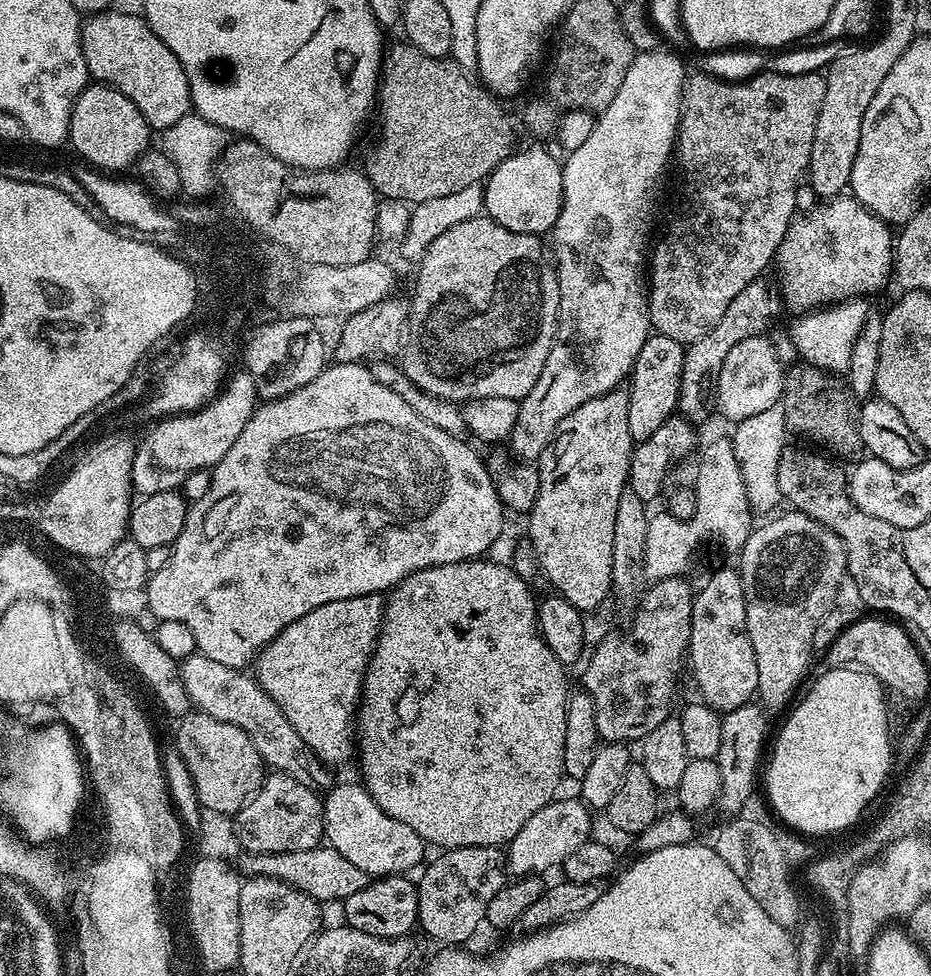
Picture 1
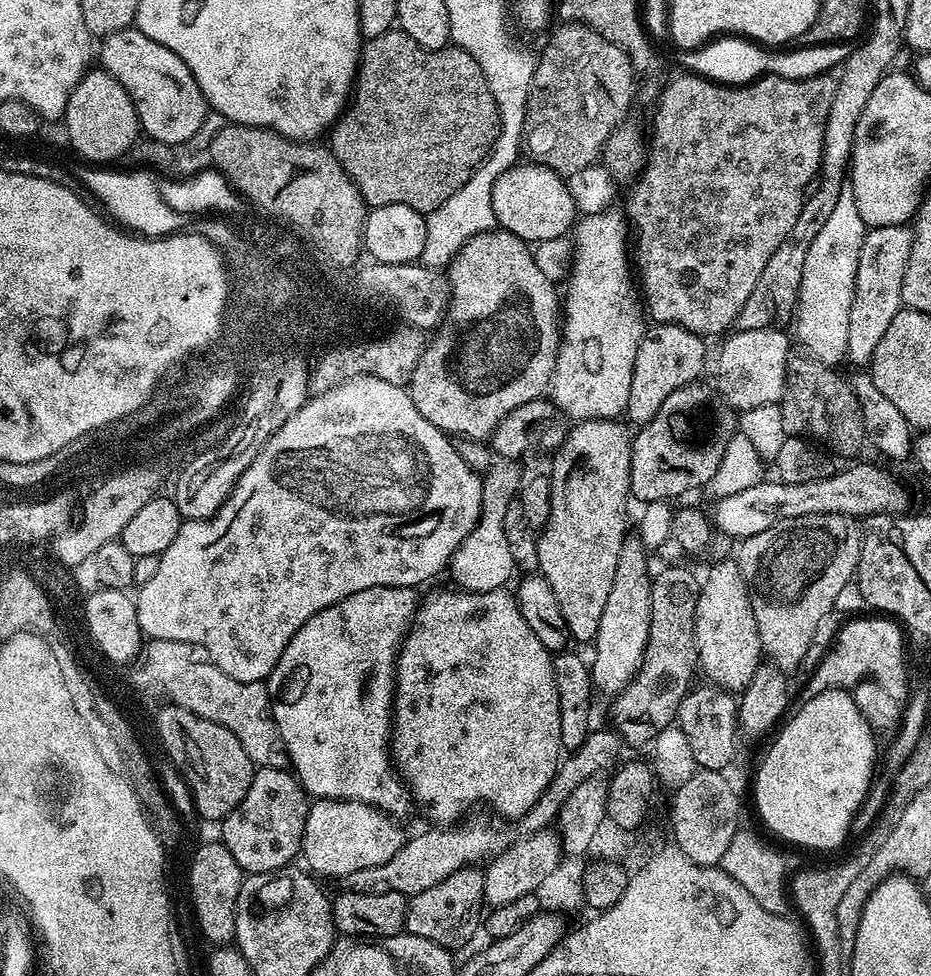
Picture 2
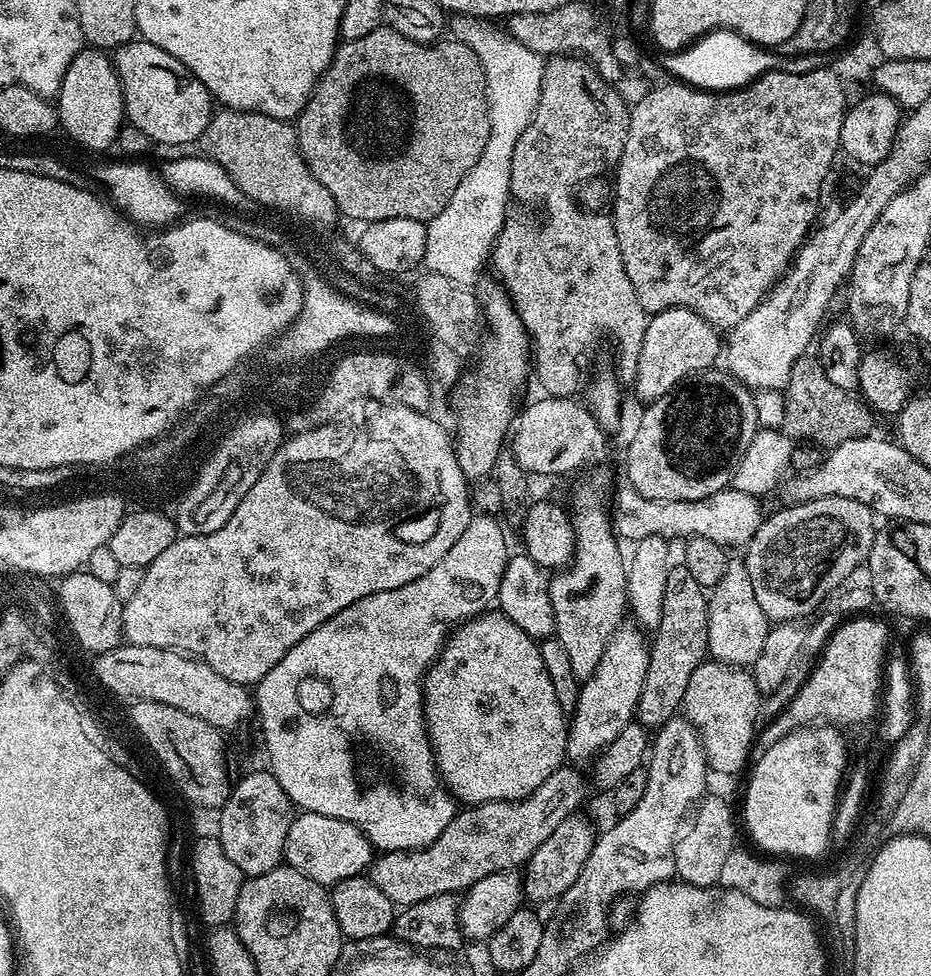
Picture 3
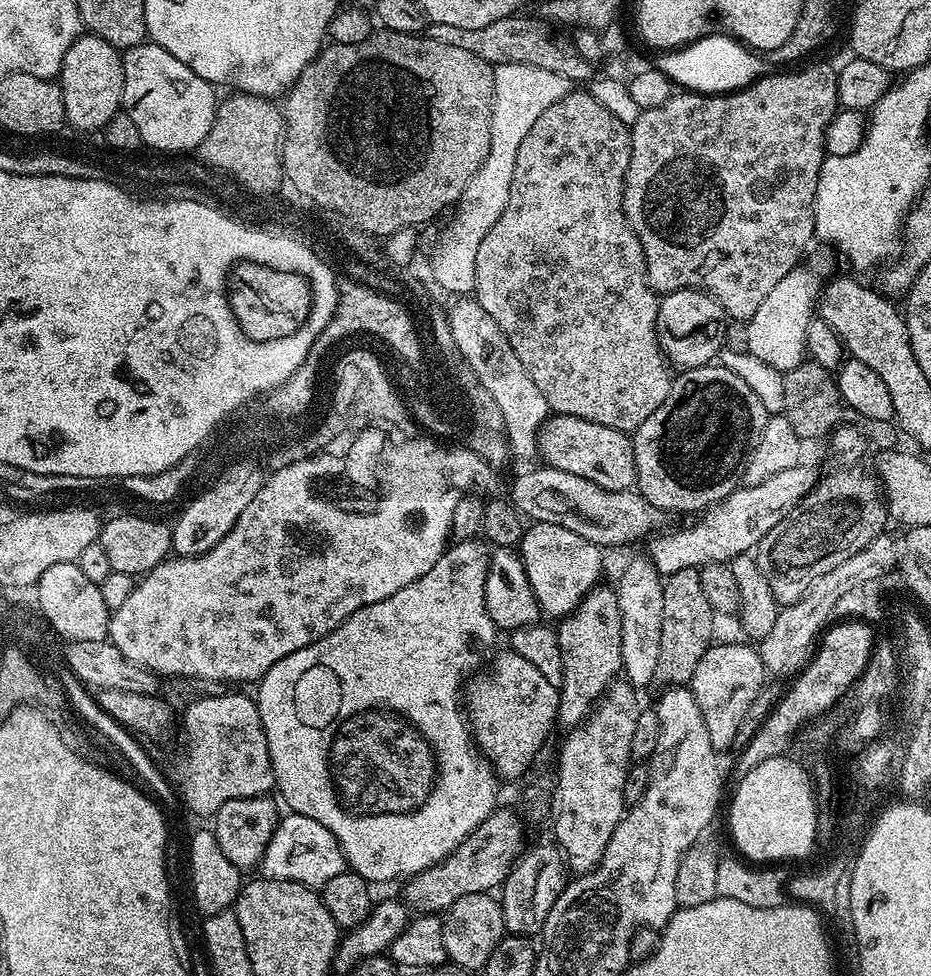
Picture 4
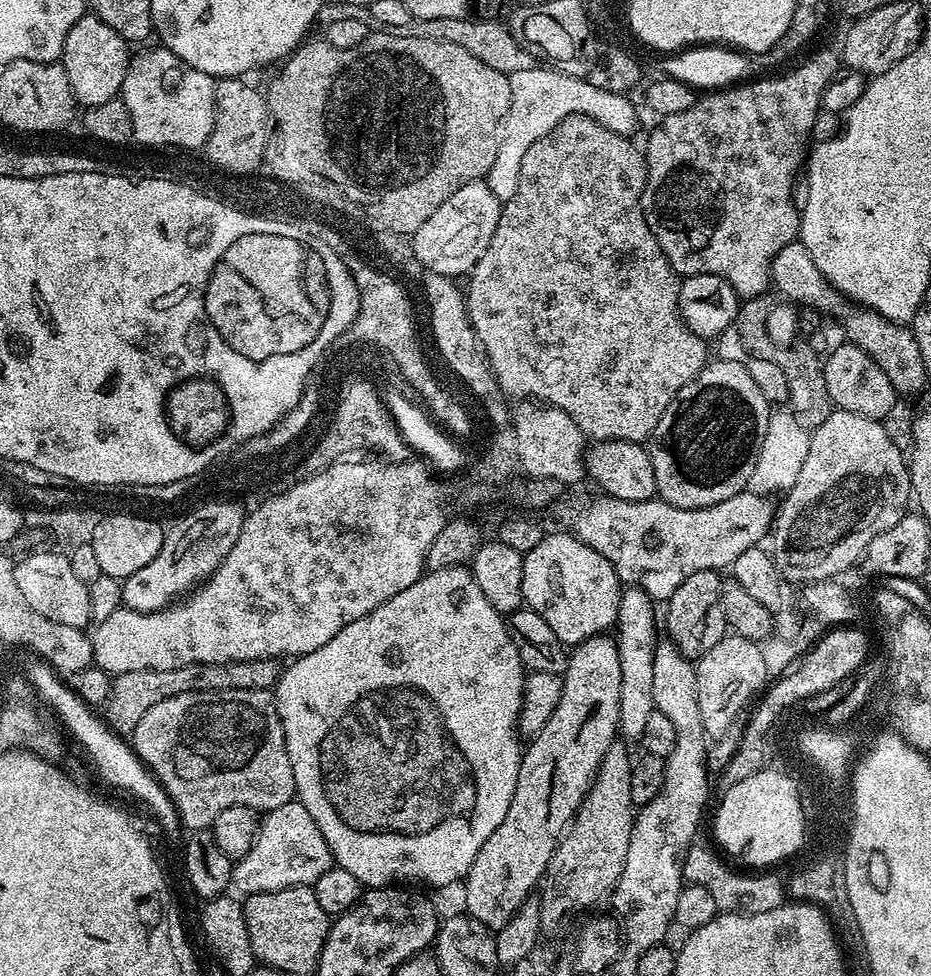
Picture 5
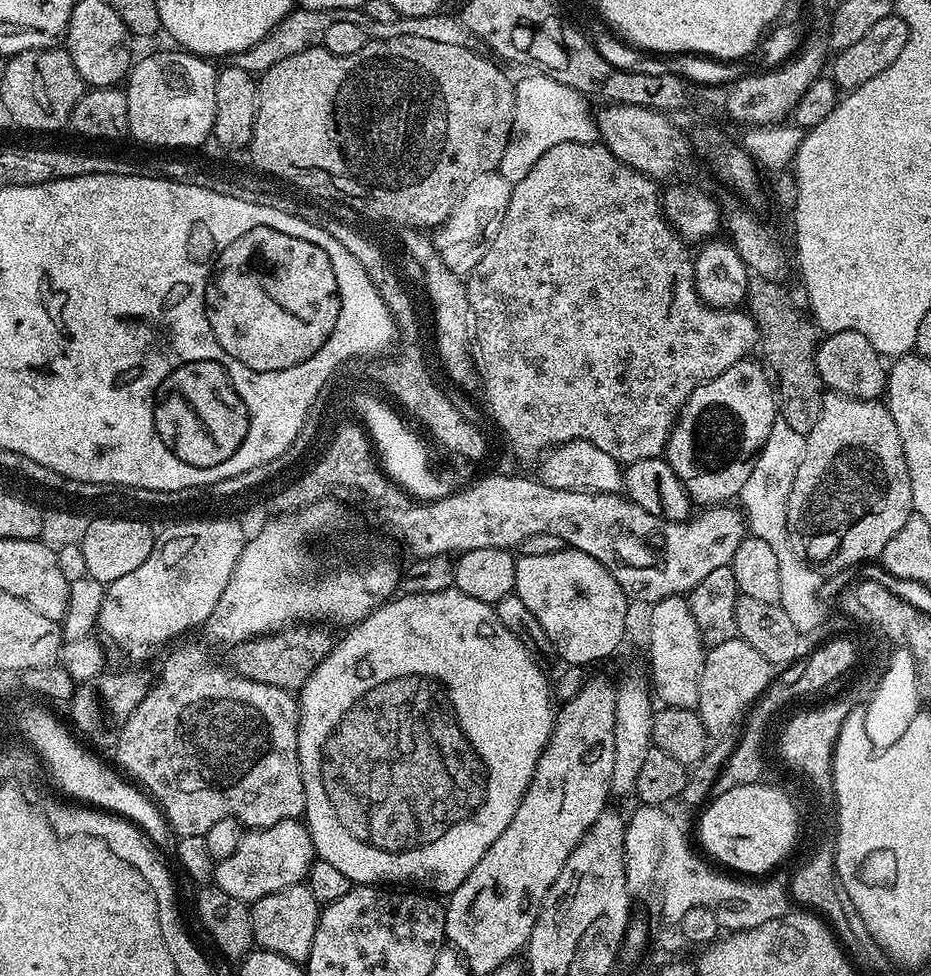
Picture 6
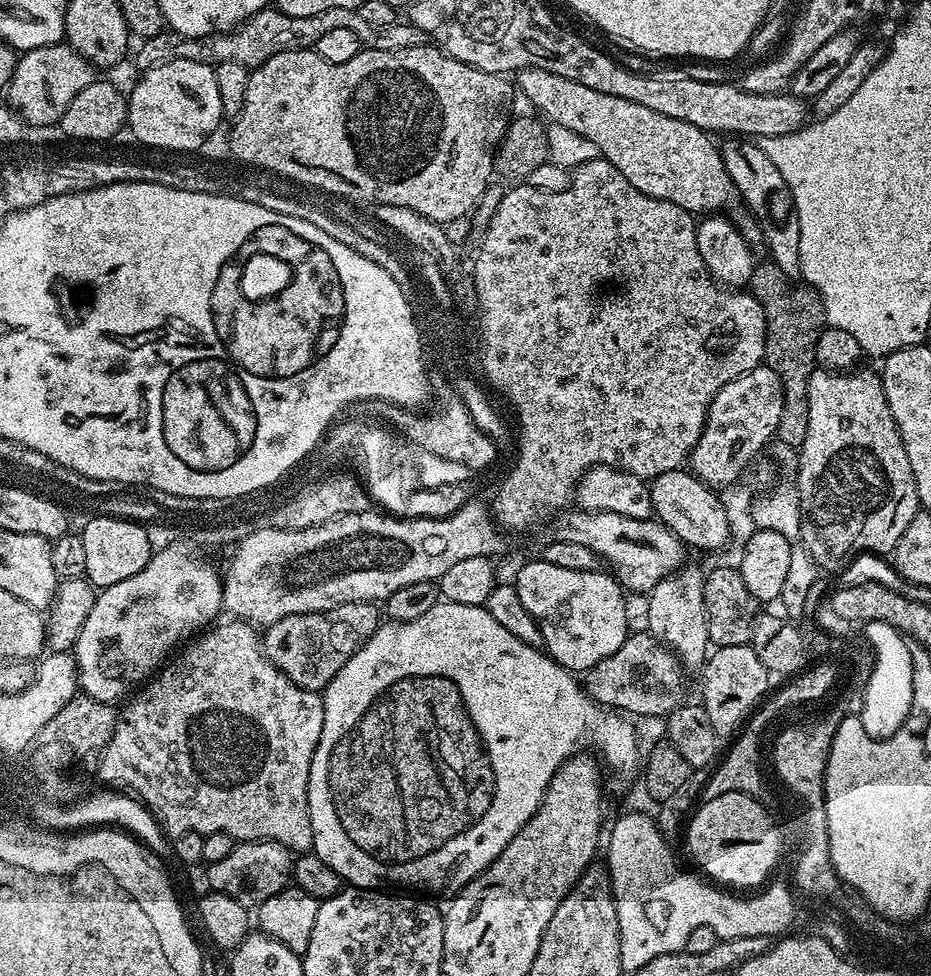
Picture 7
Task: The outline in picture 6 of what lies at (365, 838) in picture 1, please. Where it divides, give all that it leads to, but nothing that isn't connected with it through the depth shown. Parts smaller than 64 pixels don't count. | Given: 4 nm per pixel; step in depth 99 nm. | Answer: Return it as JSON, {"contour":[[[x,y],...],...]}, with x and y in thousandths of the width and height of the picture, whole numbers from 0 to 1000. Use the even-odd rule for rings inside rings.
{"contour":[[[304,840],[289,848],[263,851],[260,863],[256,863],[256,871],[247,875],[247,879],[235,882],[230,889],[231,909],[243,912],[250,920],[270,924],[286,916],[294,916],[294,912],[303,912],[307,908],[323,905],[330,899],[335,882],[339,877],[339,869],[330,847],[322,840]]]}

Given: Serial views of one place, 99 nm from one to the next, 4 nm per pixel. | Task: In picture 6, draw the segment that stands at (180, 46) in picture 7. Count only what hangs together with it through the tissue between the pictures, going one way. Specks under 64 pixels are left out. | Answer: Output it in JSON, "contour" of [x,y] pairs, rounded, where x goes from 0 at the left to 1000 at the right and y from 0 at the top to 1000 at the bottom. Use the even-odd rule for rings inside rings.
{"contour":[[[319,7],[309,13],[309,17],[299,27],[294,27],[273,47],[269,47],[263,53],[255,53],[251,58],[252,69],[264,72],[272,76],[281,76],[290,72],[298,64],[303,64],[303,59],[311,59],[311,55],[320,55],[330,49],[338,49],[347,46],[350,30],[359,23],[385,23],[390,27],[392,33],[402,41],[422,41],[433,37],[444,37],[445,39],[462,39],[462,43],[476,43],[483,47],[504,48],[505,34],[497,19],[480,16],[480,11],[474,10],[464,16],[436,16],[427,23],[401,23],[393,18],[390,10],[385,8],[368,8],[367,10],[346,10],[345,12],[332,12],[331,9]]]}

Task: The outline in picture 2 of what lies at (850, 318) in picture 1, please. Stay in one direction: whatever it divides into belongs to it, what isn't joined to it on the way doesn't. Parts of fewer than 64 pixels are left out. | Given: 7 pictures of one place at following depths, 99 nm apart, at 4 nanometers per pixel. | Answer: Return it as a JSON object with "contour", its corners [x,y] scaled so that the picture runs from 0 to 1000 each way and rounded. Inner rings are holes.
{"contour":[[[908,191],[902,194],[896,216],[892,218],[887,232],[879,236],[879,244],[874,244],[870,257],[866,259],[866,268],[861,273],[861,293],[853,317],[853,329],[855,328],[853,348],[854,351],[855,348],[859,351],[856,353],[868,364],[890,375],[901,374],[901,369],[905,370],[911,364],[909,345],[913,339],[913,314],[917,309],[917,289],[929,237],[930,232],[926,227],[926,219],[922,219],[922,207],[917,207],[914,192]]]}

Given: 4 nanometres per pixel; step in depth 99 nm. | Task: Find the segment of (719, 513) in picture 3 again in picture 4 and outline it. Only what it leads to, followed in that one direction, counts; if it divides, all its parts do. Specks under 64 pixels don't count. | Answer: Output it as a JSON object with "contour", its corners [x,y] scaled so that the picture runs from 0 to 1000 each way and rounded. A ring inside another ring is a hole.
{"contour":[[[589,476],[579,478],[554,489],[548,507],[552,520],[560,528],[569,529],[570,534],[608,539],[608,543],[617,543],[617,547],[625,547],[625,551],[650,563],[691,554],[697,547],[714,540],[714,525],[698,518],[686,503],[647,502],[647,498],[634,494],[634,490],[621,490],[621,486],[608,486],[608,482]]]}

